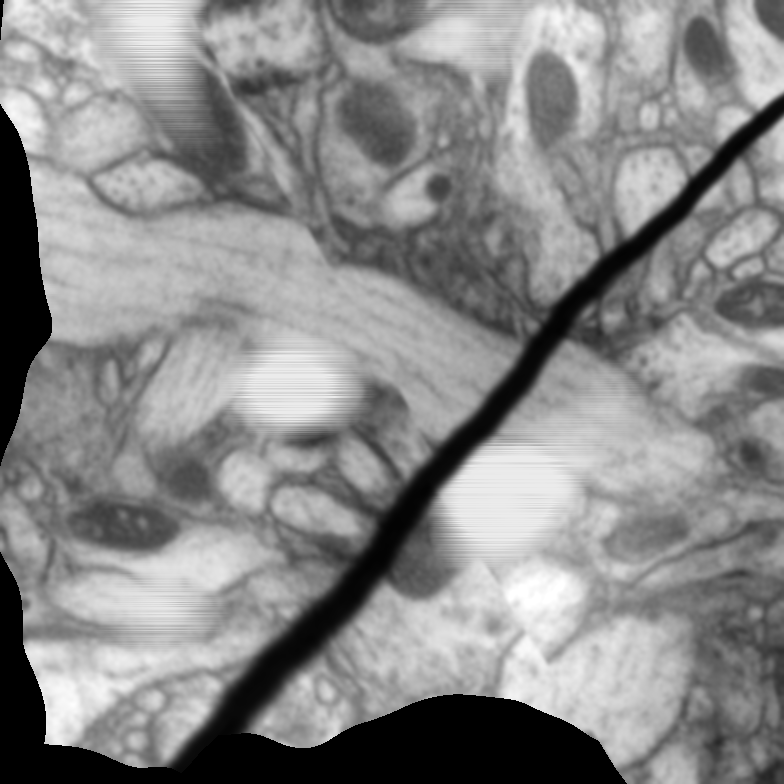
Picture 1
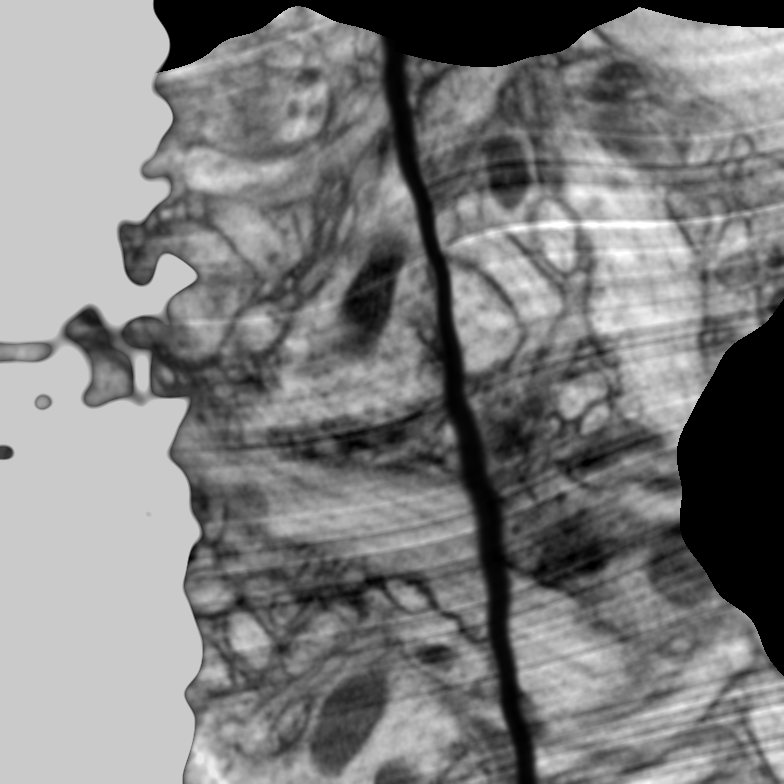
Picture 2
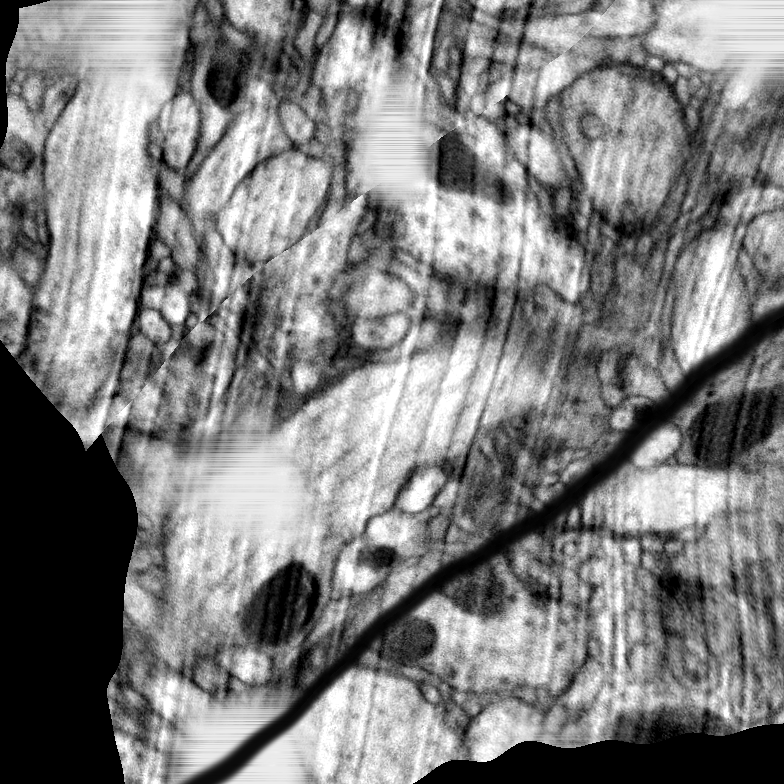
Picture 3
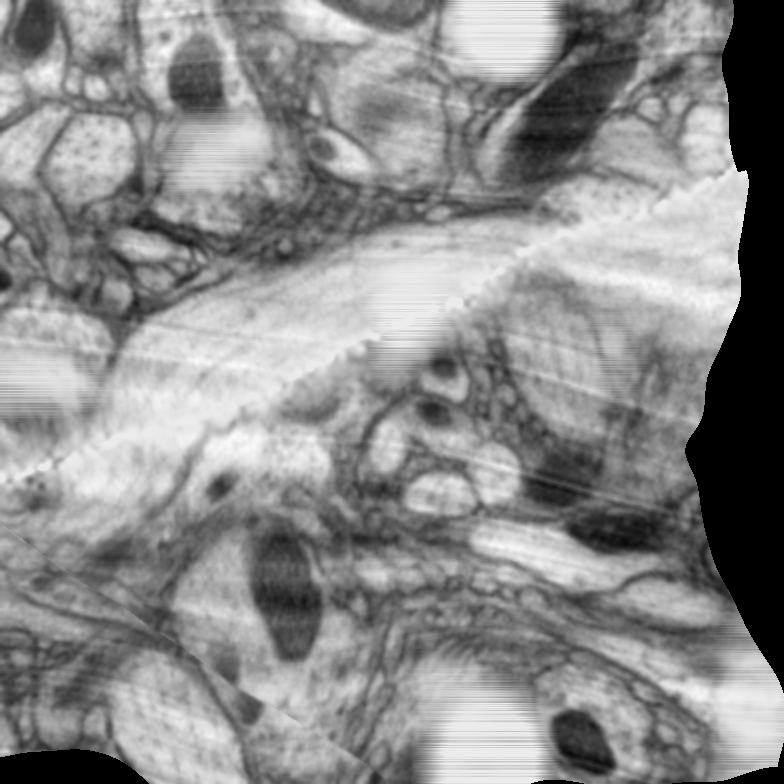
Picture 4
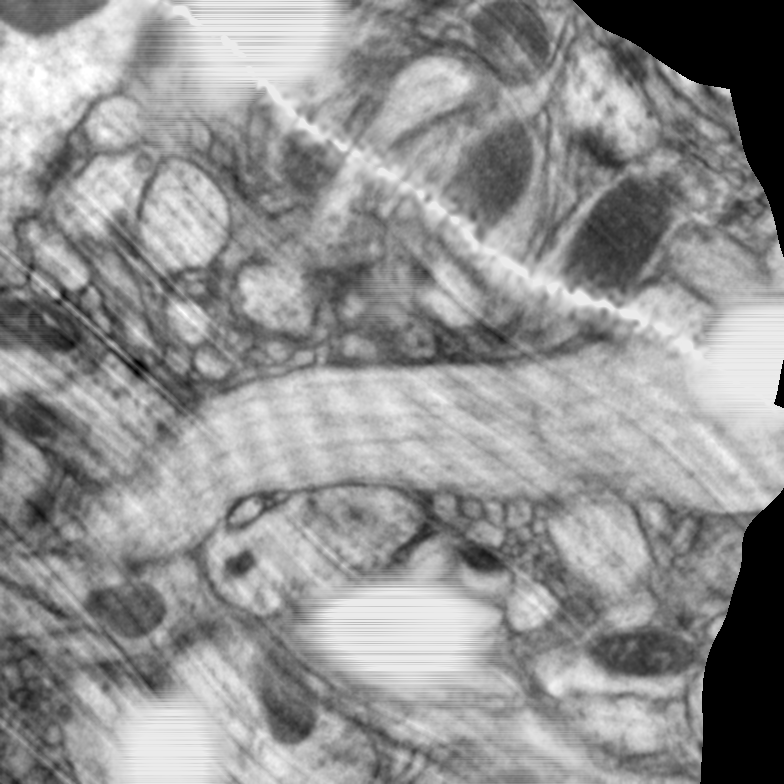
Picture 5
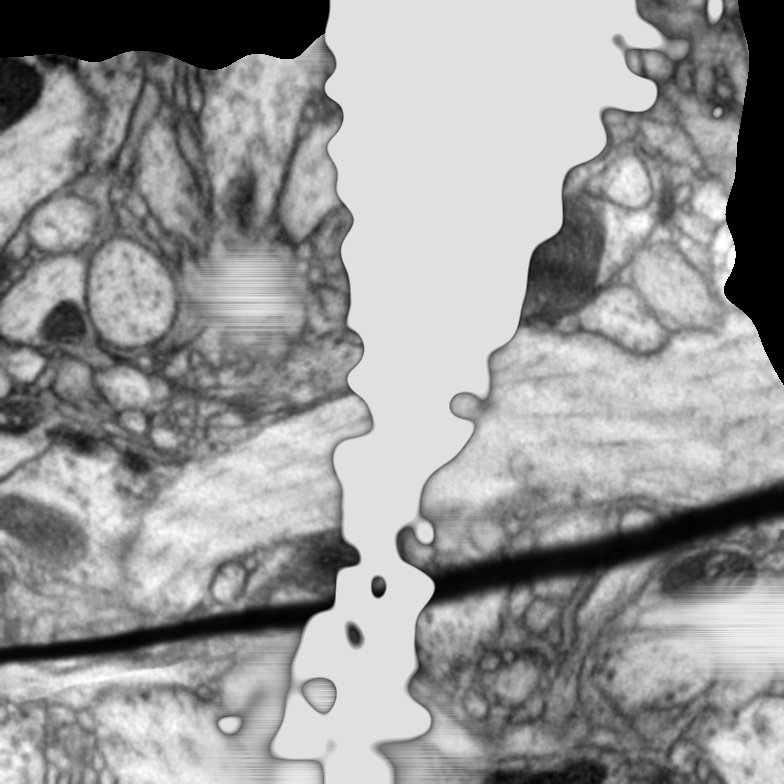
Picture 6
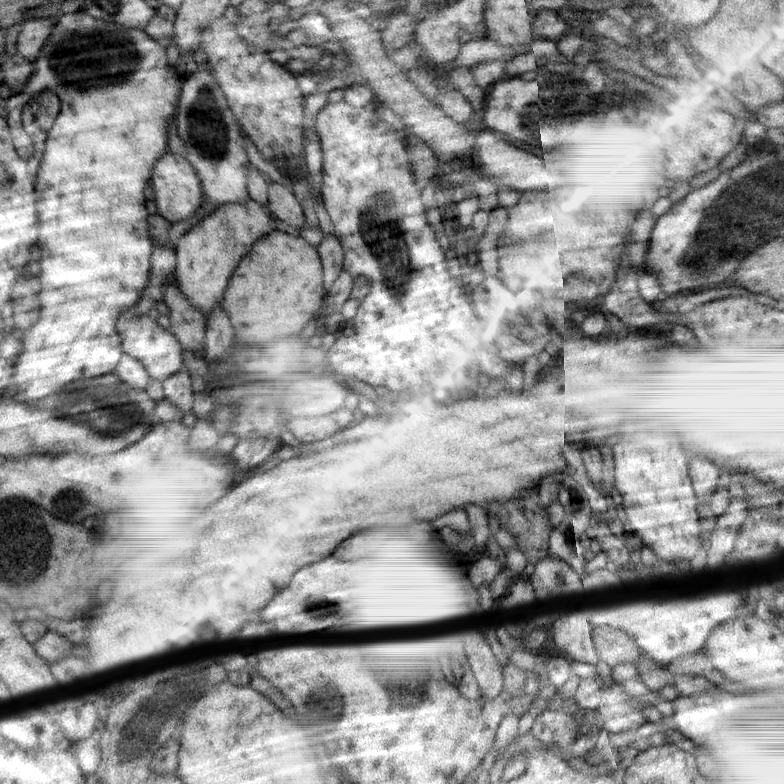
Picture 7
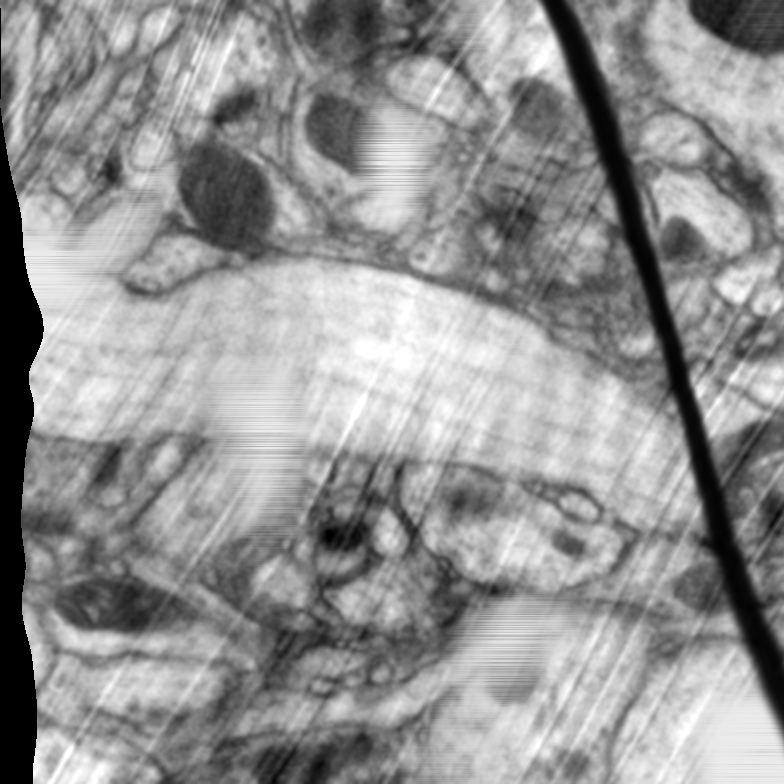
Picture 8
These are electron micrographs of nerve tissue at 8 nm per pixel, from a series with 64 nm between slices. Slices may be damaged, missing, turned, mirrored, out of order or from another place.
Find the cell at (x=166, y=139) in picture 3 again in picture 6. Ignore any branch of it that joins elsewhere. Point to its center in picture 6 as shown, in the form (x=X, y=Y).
(x=65, y=224)

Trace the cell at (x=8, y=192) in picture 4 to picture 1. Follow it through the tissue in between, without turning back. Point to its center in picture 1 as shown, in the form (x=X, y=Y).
(x=688, y=236)

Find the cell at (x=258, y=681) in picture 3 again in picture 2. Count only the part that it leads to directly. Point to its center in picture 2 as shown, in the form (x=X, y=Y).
(x=728, y=648)

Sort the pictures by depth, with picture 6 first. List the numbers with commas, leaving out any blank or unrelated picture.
6, 8, 5, 1, 4, 7, 2, 3

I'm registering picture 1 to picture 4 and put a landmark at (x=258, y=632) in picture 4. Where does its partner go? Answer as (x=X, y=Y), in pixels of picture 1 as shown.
(x=462, y=585)

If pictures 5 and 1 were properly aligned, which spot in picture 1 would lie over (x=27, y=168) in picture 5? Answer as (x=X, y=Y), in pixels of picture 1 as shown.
(x=779, y=161)

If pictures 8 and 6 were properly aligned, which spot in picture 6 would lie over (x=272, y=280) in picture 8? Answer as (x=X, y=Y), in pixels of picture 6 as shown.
(x=536, y=349)

